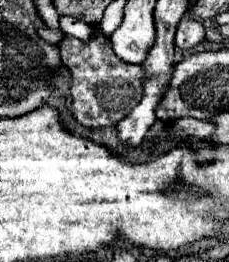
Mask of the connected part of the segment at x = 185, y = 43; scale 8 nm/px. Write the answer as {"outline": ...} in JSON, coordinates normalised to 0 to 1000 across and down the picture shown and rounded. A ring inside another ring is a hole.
{"outline":[[[803,61],[769,115],[769,176],[795,191],[830,191],[891,153],[891,130],[900,130],[900,107],[882,84],[830,61]]]}

